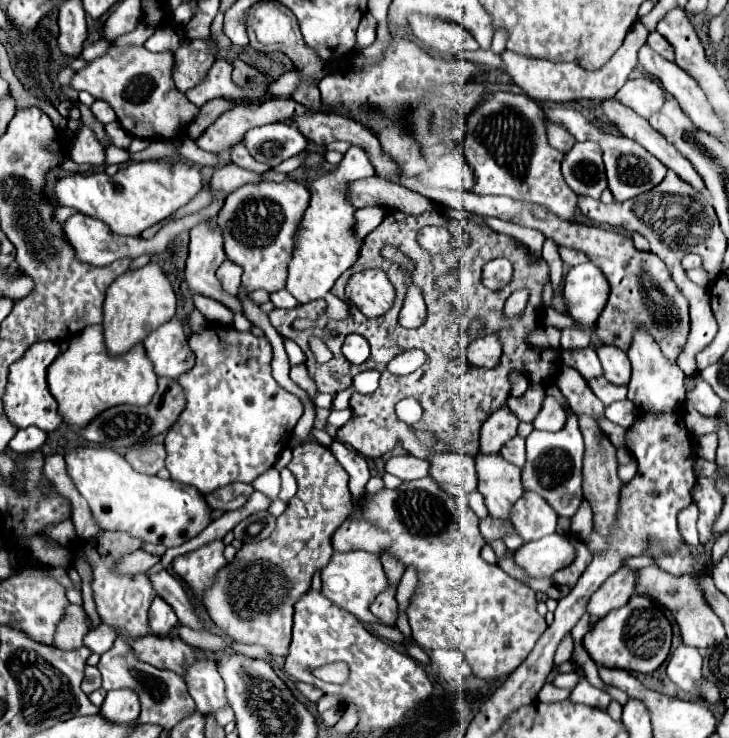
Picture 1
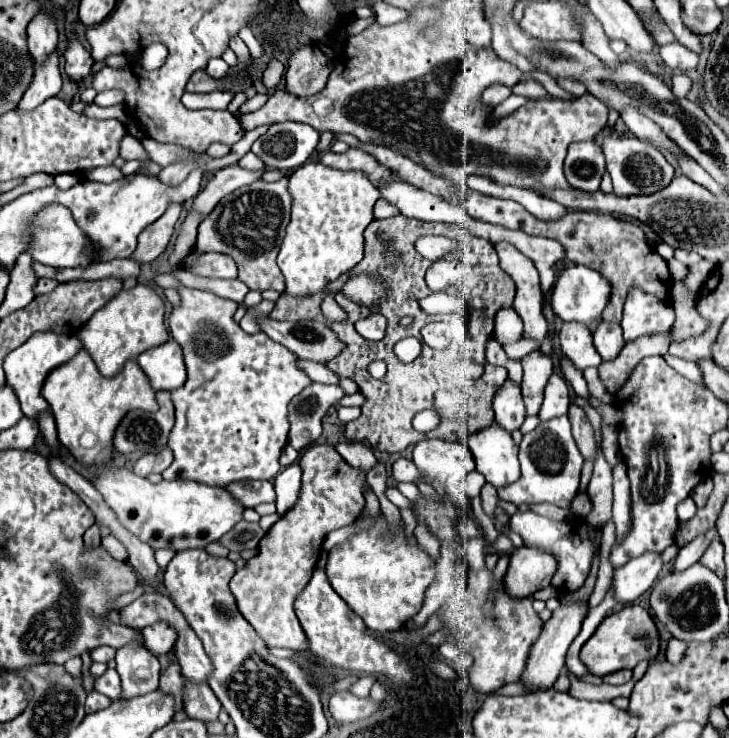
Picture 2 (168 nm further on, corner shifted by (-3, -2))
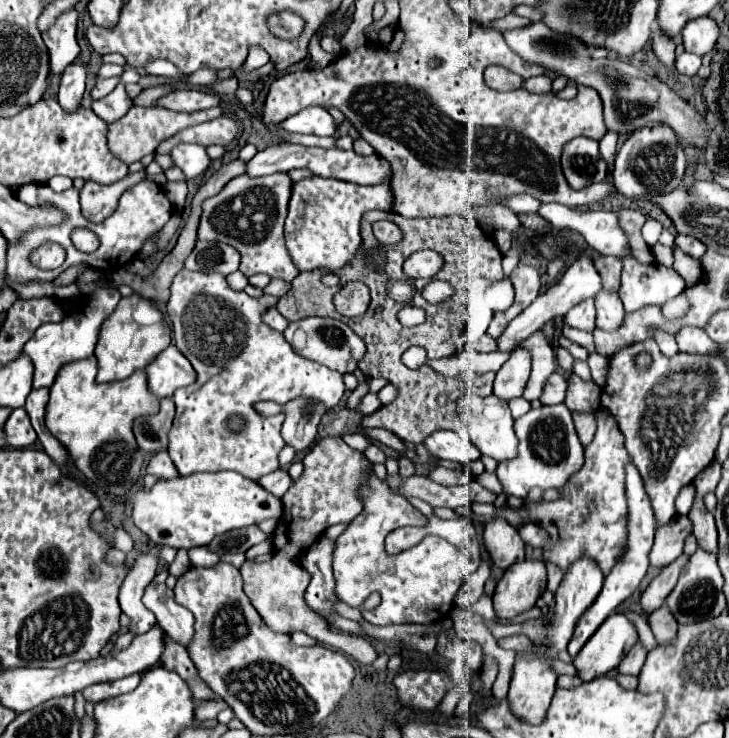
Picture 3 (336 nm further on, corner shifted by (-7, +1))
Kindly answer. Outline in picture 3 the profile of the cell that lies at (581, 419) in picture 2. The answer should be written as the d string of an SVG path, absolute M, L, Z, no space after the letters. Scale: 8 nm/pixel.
M571 373L567 377L565 405L569 411L595 411L599 407L601 387L595 381L583 381L579 375Z

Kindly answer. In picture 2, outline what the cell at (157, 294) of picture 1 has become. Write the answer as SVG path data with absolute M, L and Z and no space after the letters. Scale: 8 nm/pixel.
M137 284L131 290L121 290L79 330L83 348L93 356L103 376L117 374L127 358L137 358L141 352L167 342L167 338L169 332L165 328L165 304L157 290L149 284Z

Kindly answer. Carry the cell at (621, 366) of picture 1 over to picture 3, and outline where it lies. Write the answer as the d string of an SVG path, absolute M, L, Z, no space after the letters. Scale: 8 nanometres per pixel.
M601 289L595 297L595 307L597 307L597 327L599 329L613 331L621 325L625 311L623 311L623 303L617 291Z

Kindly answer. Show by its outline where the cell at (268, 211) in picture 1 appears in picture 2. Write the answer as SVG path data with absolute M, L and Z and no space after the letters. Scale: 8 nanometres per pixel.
M287 176L277 182L253 182L227 194L199 226L197 248L201 252L227 254L239 266L239 280L251 290L277 290L283 292L285 280L277 266L277 254L291 220L293 196L287 190Z

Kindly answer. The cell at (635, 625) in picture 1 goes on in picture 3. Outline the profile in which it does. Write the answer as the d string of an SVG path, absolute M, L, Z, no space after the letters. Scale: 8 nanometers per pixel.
M613 613L607 621L603 621L603 625L599 625L595 637L591 637L591 641L587 641L587 645L583 645L573 659L577 677L583 681L593 681L599 675L607 675L617 669L635 641L637 631L633 623L625 615Z

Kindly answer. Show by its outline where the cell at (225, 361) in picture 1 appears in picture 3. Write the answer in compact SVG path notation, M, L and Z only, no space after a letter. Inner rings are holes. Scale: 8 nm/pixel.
M181 269L175 275L171 283L171 297L167 301L167 315L173 323L175 347L191 361L193 369L197 371L197 381L175 393L177 415L169 431L169 455L181 475L215 473L229 469L257 481L259 477L279 469L277 455L285 447L281 439L281 425L285 421L285 413L263 417L255 411L257 401L275 401L279 405L285 405L297 397L305 397L305 399L311 397L313 401L325 401L325 409L331 409L341 401L345 393L343 375L315 361L303 359L285 341L283 333L273 331L269 325L263 323L261 315L269 307L275 307L277 301L279 299L273 295L261 295L255 299L249 297L245 291L231 289L225 281L225 275L221 273L201 273L201 271ZM231 415L245 417L245 427L241 433L231 433L227 429L225 421Z

